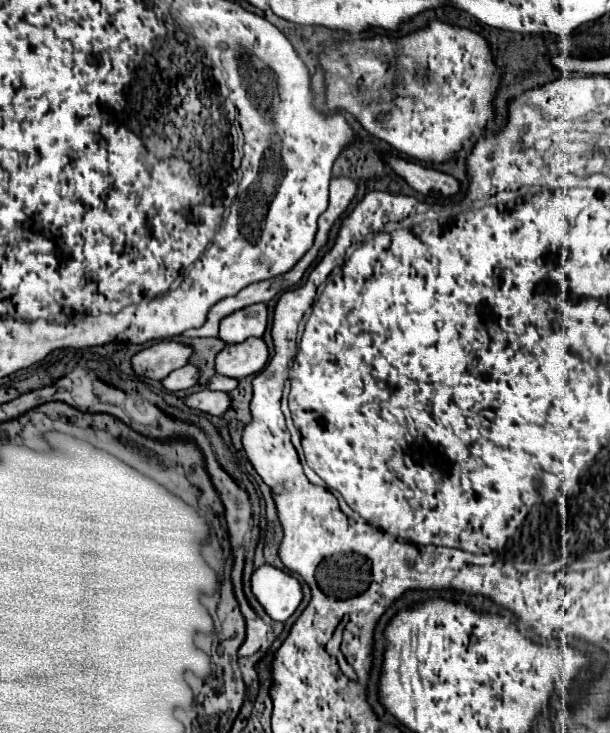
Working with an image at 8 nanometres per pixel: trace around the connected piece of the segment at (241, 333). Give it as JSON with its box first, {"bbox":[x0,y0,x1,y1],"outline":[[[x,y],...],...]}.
{"bbox":[218,304,266,344],"outline":[[[254,304],[220,320],[218,338],[226,344],[240,344],[248,338],[262,338],[266,330],[266,304]]]}

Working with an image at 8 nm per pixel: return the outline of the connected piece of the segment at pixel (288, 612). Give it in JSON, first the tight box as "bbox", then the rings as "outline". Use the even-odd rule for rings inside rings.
{"bbox":[252,564,302,622],"outline":[[[270,564],[254,570],[252,594],[276,622],[286,622],[302,602],[302,588],[298,580]]]}

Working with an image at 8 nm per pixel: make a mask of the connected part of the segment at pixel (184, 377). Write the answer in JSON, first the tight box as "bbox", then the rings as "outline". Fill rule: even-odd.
{"bbox":[162,364,198,392],"outline":[[[186,364],[184,368],[178,368],[170,376],[166,376],[162,380],[162,388],[170,390],[170,392],[178,392],[178,390],[186,390],[186,388],[194,386],[196,380],[198,380],[198,368],[192,364]]]}

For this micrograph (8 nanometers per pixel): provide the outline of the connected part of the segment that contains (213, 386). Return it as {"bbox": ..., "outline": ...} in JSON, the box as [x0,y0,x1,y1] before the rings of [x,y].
{"bbox":[208,376,238,392],"outline":[[[212,376],[208,380],[208,390],[220,390],[220,392],[230,392],[238,386],[238,380],[232,380],[232,378],[224,378],[224,376]]]}

